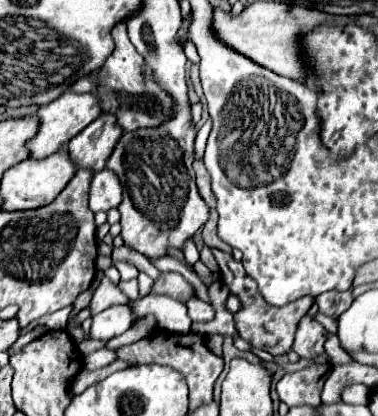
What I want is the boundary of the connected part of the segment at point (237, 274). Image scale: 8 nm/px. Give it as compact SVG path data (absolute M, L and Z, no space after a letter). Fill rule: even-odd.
M212 249L214 251L214 257L220 265L220 273L222 273L222 281L226 283L226 287L230 287L230 291L234 295L238 295L242 299L242 305L244 309L238 311L234 315L236 319L236 327L238 327L238 333L244 341L252 343L252 347L258 347L258 349L264 349L272 355L284 355L292 349L292 343L294 343L294 331L296 331L296 325L300 321L300 317L310 309L312 305L312 297L300 297L288 305L282 305L282 307L274 307L274 305L268 305L264 301L264 297L260 297L260 291L256 289L256 283L246 275L242 263L234 261L230 253L222 253L218 249Z

